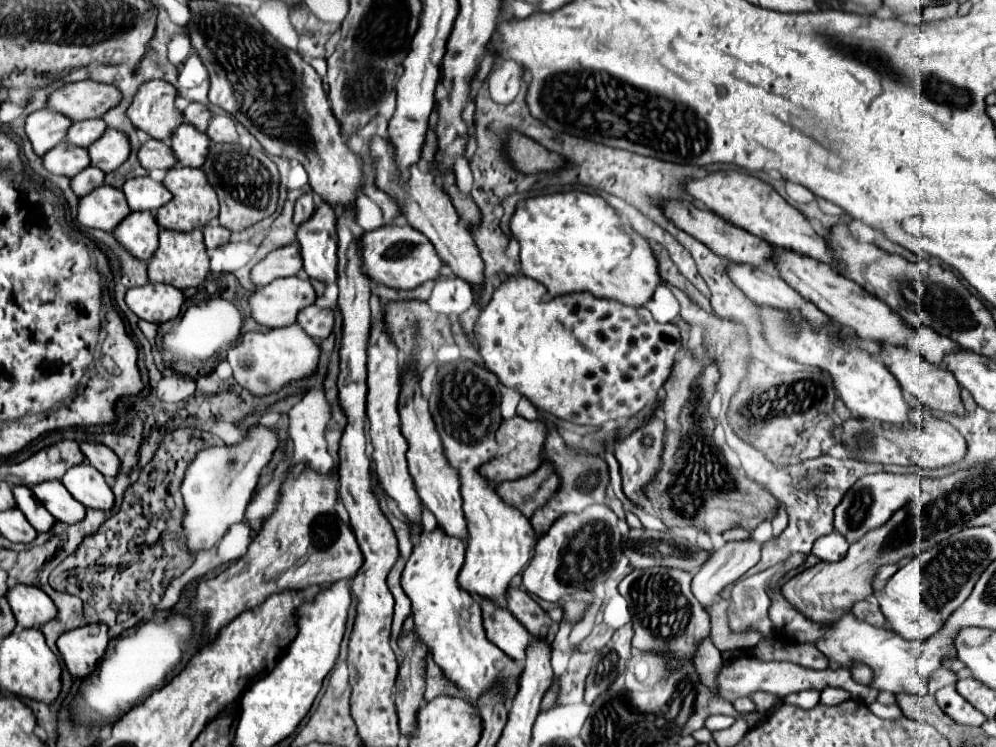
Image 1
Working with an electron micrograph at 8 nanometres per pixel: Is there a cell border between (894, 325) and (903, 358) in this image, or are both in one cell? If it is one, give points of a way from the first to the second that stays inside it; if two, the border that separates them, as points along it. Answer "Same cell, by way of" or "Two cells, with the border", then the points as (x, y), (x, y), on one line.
Two cells, with the border (880, 343), (905, 347), (905, 349), (910, 349), (912, 352), (917, 353), (917, 355), (924, 357), (929, 363), (944, 366)

